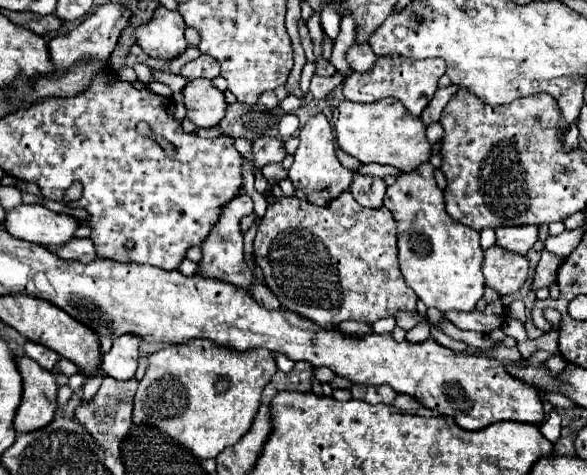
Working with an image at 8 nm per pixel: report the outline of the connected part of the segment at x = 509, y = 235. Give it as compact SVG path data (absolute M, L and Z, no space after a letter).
M527 224L527 226L505 226L505 228L497 228L497 246L507 248L511 252L519 252L519 254L527 254L533 244L537 242L537 230L539 226Z

